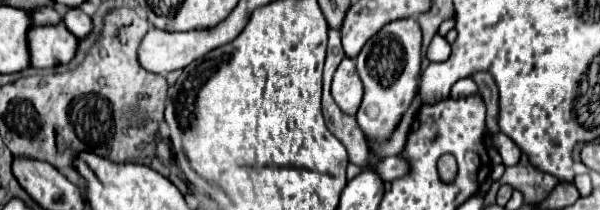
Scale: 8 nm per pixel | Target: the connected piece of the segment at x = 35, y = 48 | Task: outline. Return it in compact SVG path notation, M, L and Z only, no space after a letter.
M64 26L30 28L30 62L34 68L56 68L70 64L78 50L78 38Z

